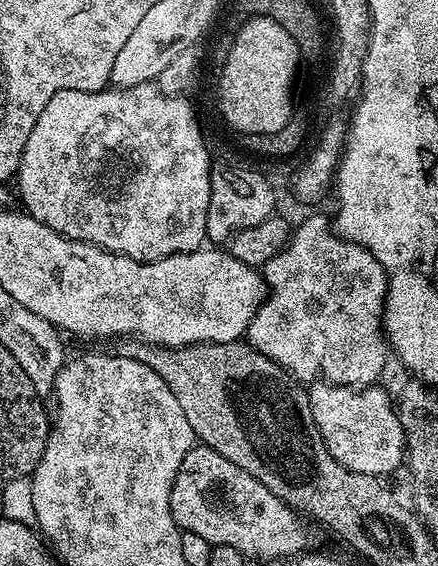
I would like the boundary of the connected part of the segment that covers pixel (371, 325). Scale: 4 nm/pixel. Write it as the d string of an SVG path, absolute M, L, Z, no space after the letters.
M311 215L300 227L292 230L290 241L277 257L261 268L261 274L265 294L262 305L247 326L246 342L303 385L318 380L320 376L332 385L356 389L372 386L378 380L375 378L382 373L387 355L389 359L389 344L383 330L387 274L369 249L350 239L340 239L329 226L328 216L326 219L323 215Z

